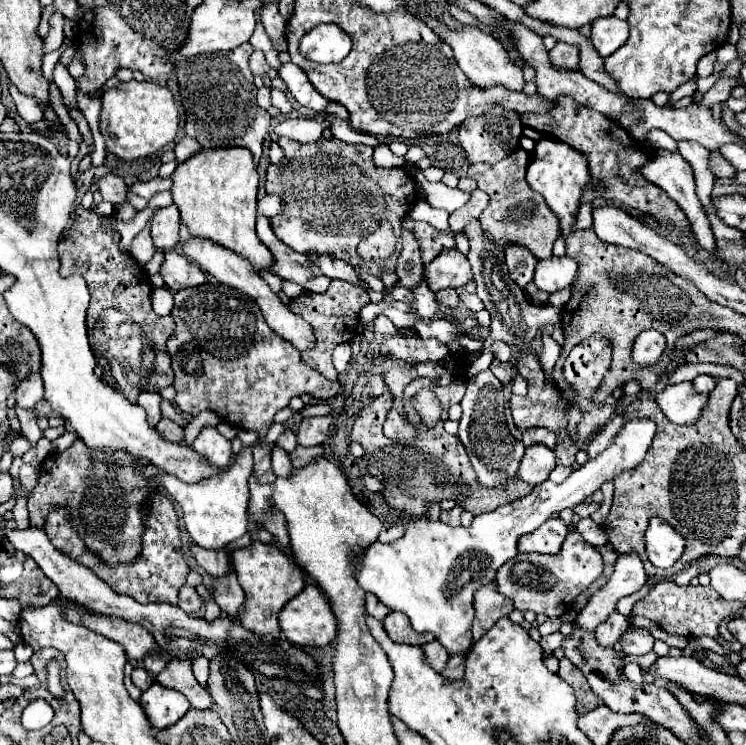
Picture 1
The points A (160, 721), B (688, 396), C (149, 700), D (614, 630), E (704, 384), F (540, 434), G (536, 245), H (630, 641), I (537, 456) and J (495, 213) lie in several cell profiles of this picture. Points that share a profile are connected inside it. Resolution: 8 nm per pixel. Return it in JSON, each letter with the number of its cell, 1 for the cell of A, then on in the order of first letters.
{"A":1,"B":2,"C":1,"D":3,"E":4,"F":5,"G":6,"H":7,"I":8,"J":6}

